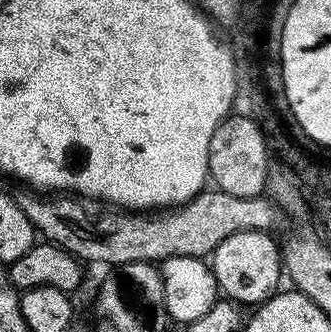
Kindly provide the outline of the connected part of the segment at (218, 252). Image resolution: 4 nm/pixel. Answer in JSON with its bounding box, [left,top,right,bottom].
[209,231,281,305]

